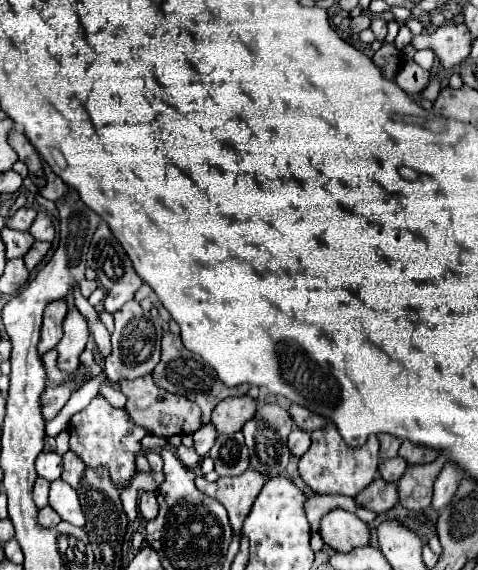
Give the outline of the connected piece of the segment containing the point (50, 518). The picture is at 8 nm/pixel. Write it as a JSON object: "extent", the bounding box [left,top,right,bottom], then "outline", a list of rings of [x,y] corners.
{"extent":[38,507,62,527],"outline":[[[44,507],[44,509],[40,509],[40,513],[38,513],[38,523],[40,523],[42,527],[56,527],[60,521],[62,521],[60,515],[54,513],[52,507]]]}

